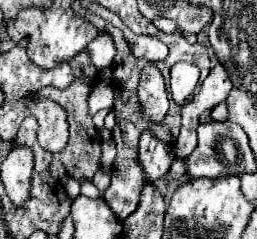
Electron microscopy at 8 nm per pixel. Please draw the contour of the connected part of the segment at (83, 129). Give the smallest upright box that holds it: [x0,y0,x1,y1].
[33,80,101,180]

